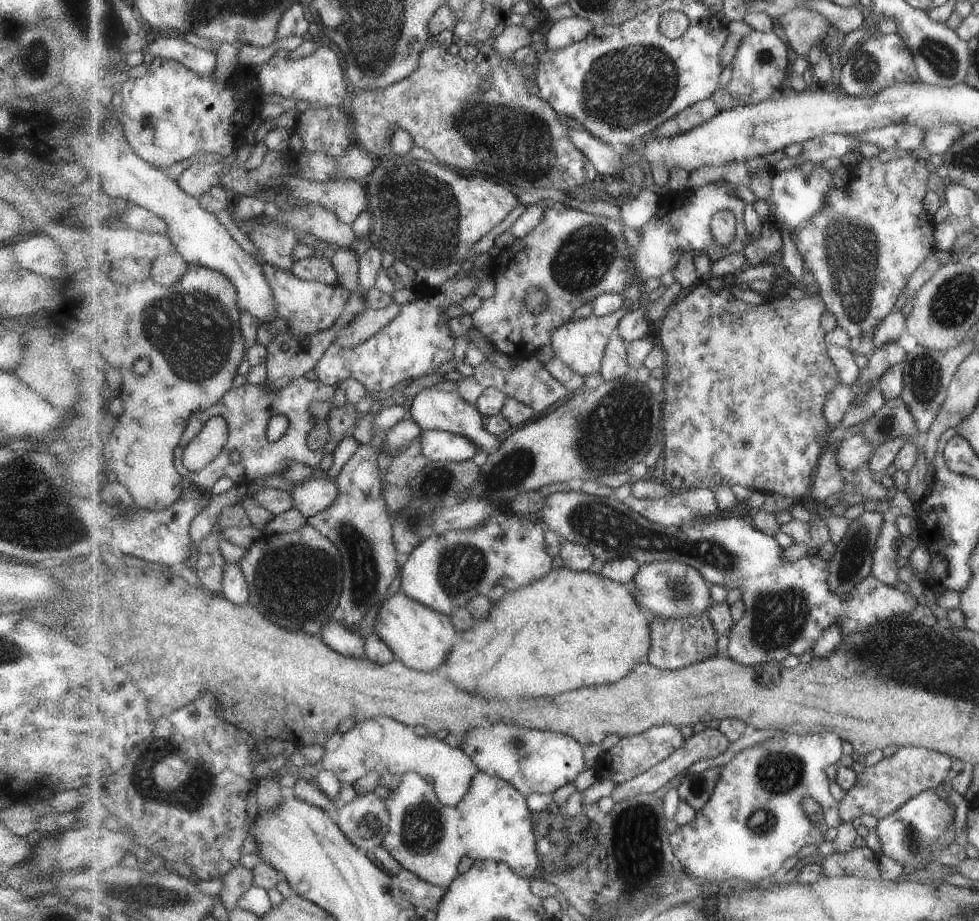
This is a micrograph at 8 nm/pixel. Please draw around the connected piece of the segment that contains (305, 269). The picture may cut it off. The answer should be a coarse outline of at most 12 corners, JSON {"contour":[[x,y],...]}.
{"contour":[[325,256],[298,260],[290,270],[308,281],[339,285]]}

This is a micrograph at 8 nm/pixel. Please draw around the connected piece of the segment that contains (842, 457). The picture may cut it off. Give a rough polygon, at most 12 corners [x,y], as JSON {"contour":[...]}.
{"contour":[[860,434],[839,443],[837,464],[848,473],[868,464],[873,446]]}

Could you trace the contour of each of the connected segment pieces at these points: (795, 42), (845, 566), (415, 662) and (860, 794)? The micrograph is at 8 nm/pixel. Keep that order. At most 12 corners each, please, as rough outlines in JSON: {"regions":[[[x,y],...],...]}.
{"regions":[[[809,8],[789,10],[779,20],[799,57],[833,26]],[[864,511],[829,561],[828,584],[851,594],[873,568],[884,514]],[[401,591],[374,629],[408,668],[434,672],[460,635]],[[907,746],[839,804],[841,820],[890,816],[950,780],[951,756]]]}

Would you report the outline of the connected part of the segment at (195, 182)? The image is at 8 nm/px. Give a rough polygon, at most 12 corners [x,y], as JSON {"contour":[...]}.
{"contour":[[198,163],[179,177],[179,187],[201,198],[222,185],[225,165]]}

